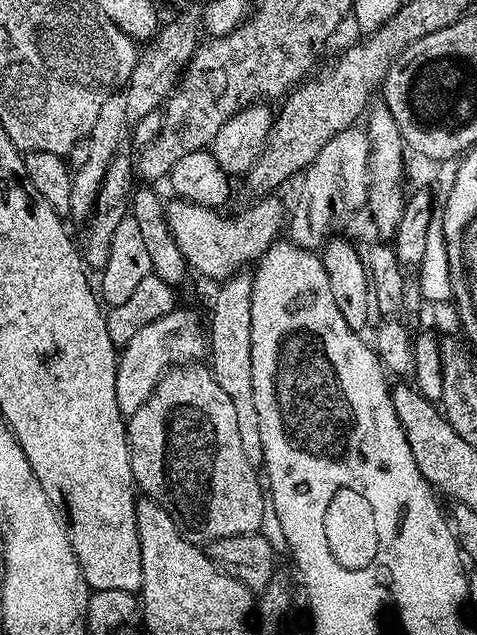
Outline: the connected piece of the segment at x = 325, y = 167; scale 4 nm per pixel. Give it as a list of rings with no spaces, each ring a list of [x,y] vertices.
[[[353,126],[334,134],[330,142],[322,146],[318,158],[314,158],[312,165],[302,173],[304,185],[300,188],[300,201],[296,209],[293,212],[291,209],[287,235],[301,248],[319,249],[333,235],[336,212],[343,208],[348,212],[356,212],[359,208],[361,211],[367,205],[369,162],[370,142],[363,127]]]

